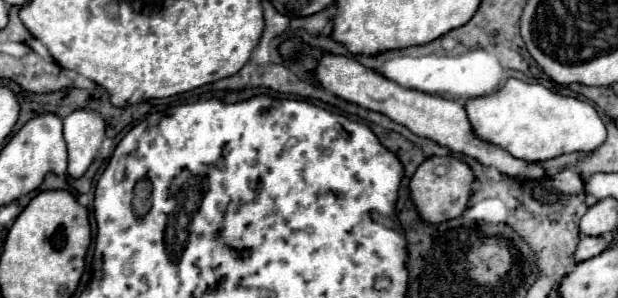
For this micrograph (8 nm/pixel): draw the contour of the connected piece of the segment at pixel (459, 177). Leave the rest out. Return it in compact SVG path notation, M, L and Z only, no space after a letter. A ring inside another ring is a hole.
M444 155L444 157L430 157L426 159L414 173L412 181L410 181L410 191L412 191L412 199L420 211L420 217L428 223L442 223L454 217L460 217L462 211L468 205L468 199L472 195L472 185L474 185L476 177L474 171L468 163L464 163L462 159L456 159L452 155ZM450 163L448 171L442 173L438 171L440 165Z

